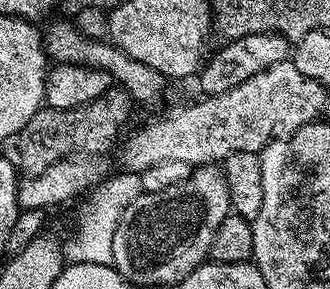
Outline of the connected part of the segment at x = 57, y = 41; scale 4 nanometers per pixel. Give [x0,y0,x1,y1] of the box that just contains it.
[42,21,166,103]

